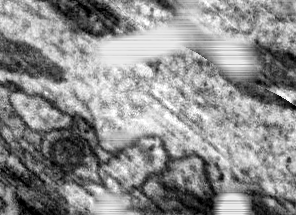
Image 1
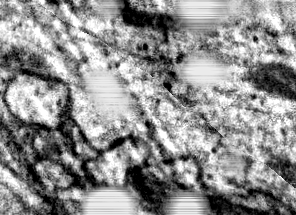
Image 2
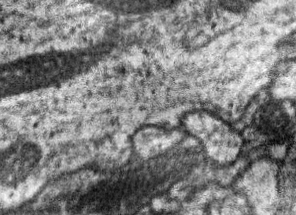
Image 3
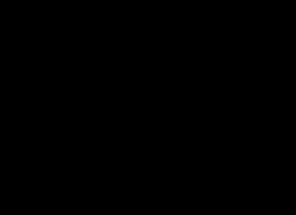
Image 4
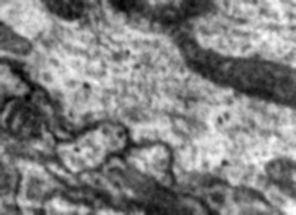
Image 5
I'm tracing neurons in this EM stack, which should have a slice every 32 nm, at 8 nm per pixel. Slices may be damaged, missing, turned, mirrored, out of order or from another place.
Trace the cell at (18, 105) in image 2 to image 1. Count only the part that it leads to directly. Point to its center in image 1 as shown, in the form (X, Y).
(39, 113)

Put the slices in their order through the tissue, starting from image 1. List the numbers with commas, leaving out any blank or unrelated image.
1, 5, 3, 2

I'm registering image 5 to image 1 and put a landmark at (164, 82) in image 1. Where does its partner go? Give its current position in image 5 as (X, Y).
(128, 68)

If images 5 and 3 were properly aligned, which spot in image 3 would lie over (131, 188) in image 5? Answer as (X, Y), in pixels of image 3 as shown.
(169, 174)

